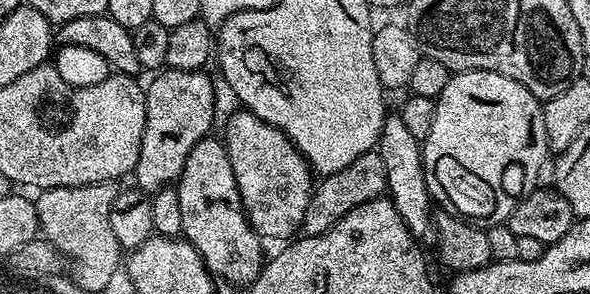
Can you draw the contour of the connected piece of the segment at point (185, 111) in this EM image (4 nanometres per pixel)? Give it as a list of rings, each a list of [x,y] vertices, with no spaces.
[[[167,68],[161,69],[159,73],[155,75],[156,79],[152,83],[147,83],[146,93],[144,99],[146,100],[146,128],[142,132],[142,148],[138,152],[138,164],[134,171],[134,179],[136,178],[135,185],[139,187],[141,191],[144,192],[155,192],[163,189],[164,187],[171,187],[173,183],[179,179],[182,168],[186,164],[186,156],[190,156],[190,148],[194,148],[194,144],[198,144],[198,140],[209,137],[212,124],[217,121],[215,116],[214,108],[214,88],[213,88],[213,79],[211,77],[207,78],[207,73],[204,70],[170,70]]]

